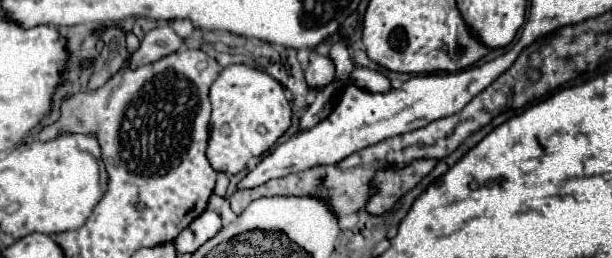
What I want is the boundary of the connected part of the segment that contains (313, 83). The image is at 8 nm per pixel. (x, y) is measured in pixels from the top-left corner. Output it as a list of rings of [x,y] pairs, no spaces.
[[[311,51],[311,57],[309,57],[309,67],[305,69],[305,79],[307,79],[307,85],[315,91],[321,91],[323,87],[327,87],[331,81],[333,81],[333,75],[335,75],[335,65],[329,57],[325,55],[319,55],[315,51]]]

